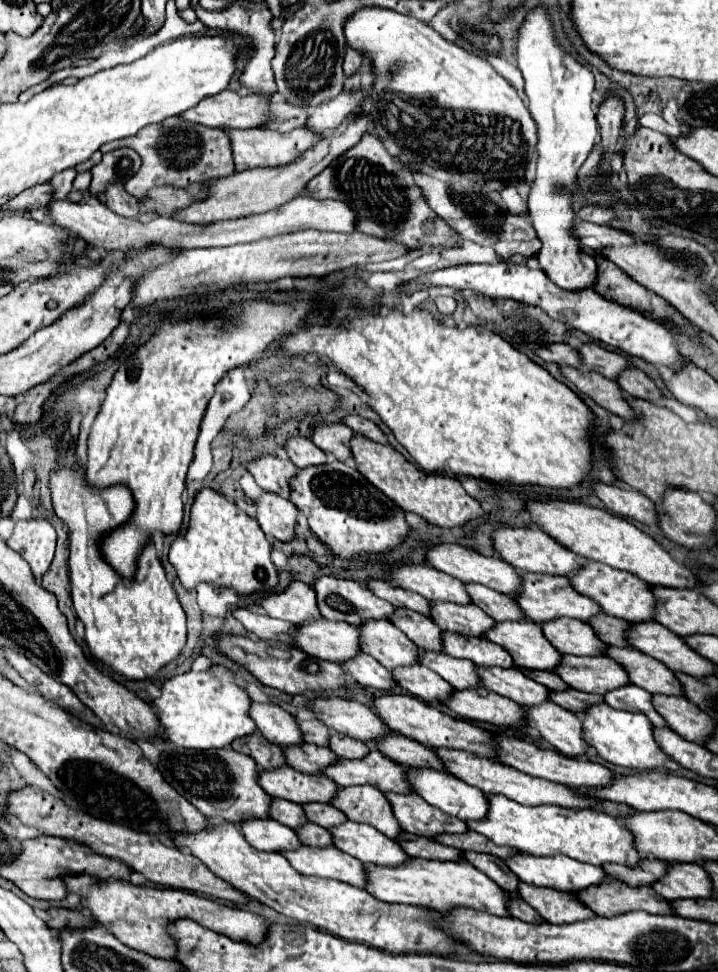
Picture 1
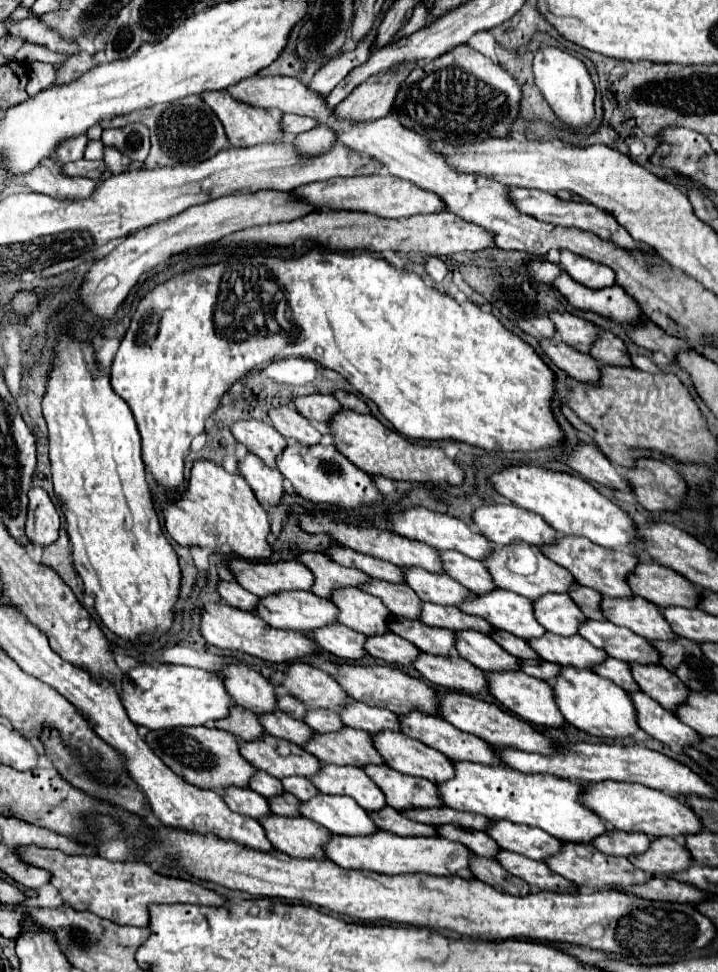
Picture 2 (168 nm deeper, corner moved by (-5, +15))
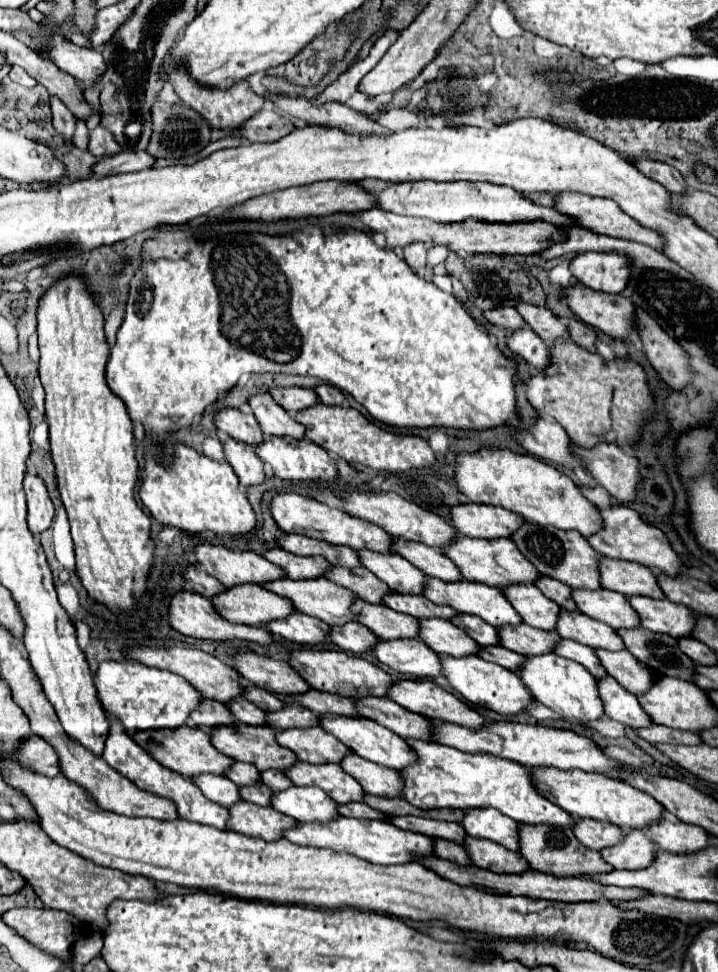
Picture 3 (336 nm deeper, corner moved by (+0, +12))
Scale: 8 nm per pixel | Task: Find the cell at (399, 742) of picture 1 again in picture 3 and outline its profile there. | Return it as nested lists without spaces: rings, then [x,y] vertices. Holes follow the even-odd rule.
[[[314,688],[308,690],[302,696],[282,696],[284,702],[300,702],[312,712],[318,714],[342,714],[342,716],[360,716],[356,710],[356,704],[344,696],[332,696],[326,692],[316,692]]]

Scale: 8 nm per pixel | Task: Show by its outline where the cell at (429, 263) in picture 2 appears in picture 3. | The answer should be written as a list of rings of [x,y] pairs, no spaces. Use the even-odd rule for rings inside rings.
[[[412,244],[412,246],[404,248],[404,256],[406,256],[406,264],[412,270],[418,270],[418,268],[426,266],[426,248],[424,248],[424,244]]]

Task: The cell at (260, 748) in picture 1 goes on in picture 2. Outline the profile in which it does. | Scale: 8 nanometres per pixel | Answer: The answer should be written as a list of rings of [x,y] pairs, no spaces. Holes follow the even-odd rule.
[[[239,705],[229,709],[229,717],[215,721],[215,727],[245,741],[259,739],[265,733],[263,725],[259,723],[259,717],[255,713],[249,713],[249,709],[241,709]]]

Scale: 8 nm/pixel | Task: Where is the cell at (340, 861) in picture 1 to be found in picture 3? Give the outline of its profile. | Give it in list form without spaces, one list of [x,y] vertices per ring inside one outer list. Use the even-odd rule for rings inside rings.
[[[240,800],[240,804],[234,804],[230,808],[232,812],[232,830],[262,838],[266,842],[276,842],[284,836],[286,830],[292,830],[298,826],[298,822],[274,808],[256,808],[256,804],[248,804]]]

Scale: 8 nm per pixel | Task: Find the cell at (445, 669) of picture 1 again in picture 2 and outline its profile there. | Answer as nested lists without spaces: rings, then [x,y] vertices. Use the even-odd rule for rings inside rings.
[[[395,617],[389,631],[397,633],[399,637],[407,639],[409,643],[417,645],[417,649],[433,655],[453,655],[455,653],[455,635],[449,629],[429,627],[421,621],[409,621]]]

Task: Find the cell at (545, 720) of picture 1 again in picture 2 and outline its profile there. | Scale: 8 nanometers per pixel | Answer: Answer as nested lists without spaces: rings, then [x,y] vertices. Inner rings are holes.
[[[493,671],[485,675],[487,675],[487,691],[491,693],[491,697],[499,701],[503,707],[507,707],[511,713],[515,713],[517,717],[525,719],[527,723],[547,725],[547,727],[561,727],[565,723],[563,715],[557,711],[553,691],[545,681],[537,677],[529,677],[521,671]]]

